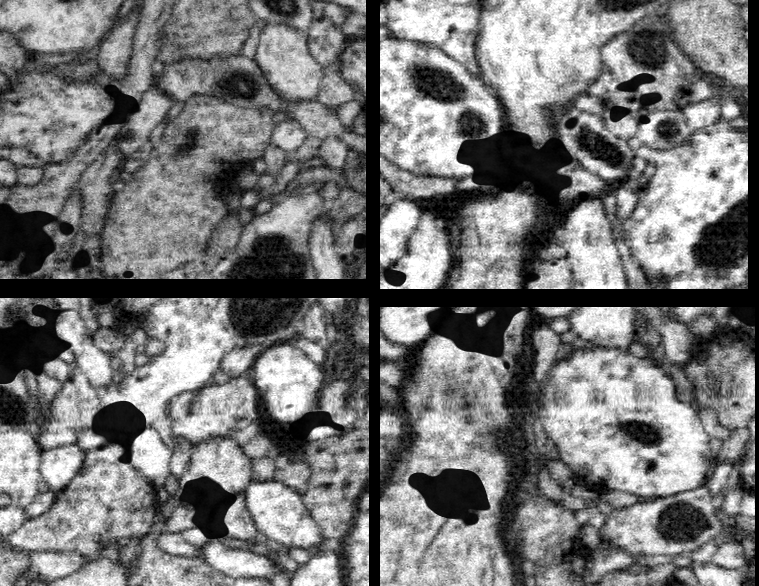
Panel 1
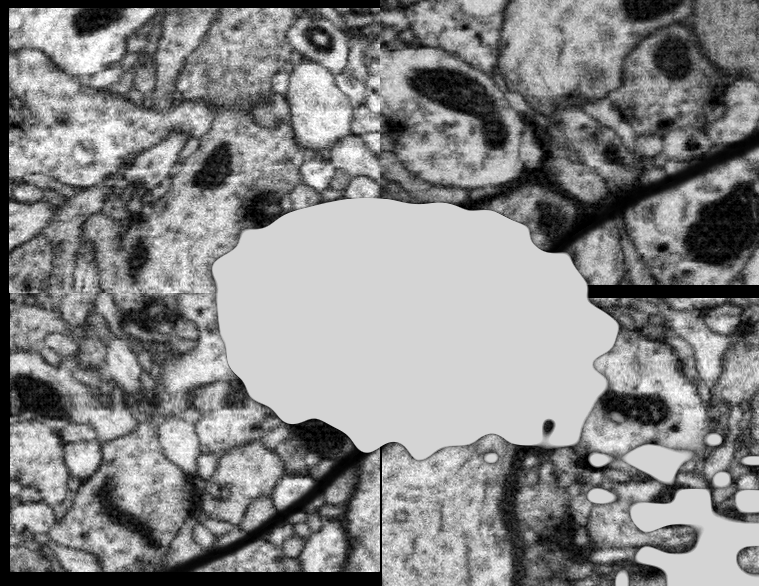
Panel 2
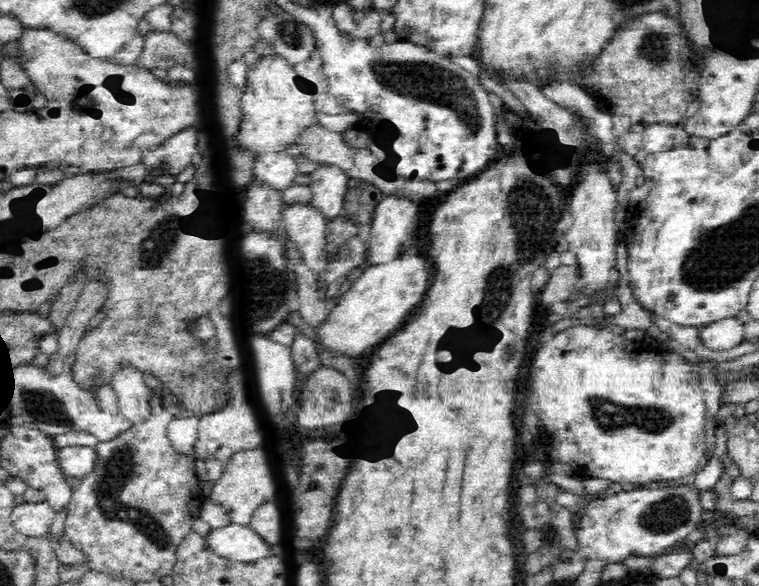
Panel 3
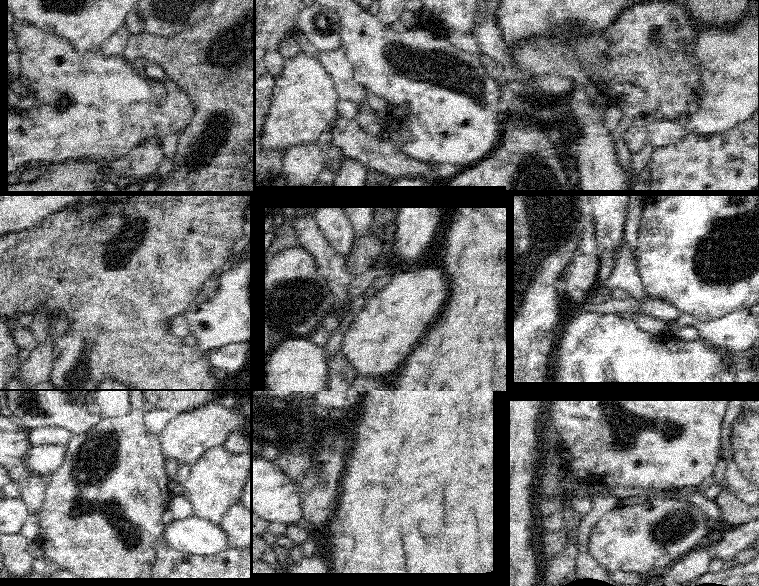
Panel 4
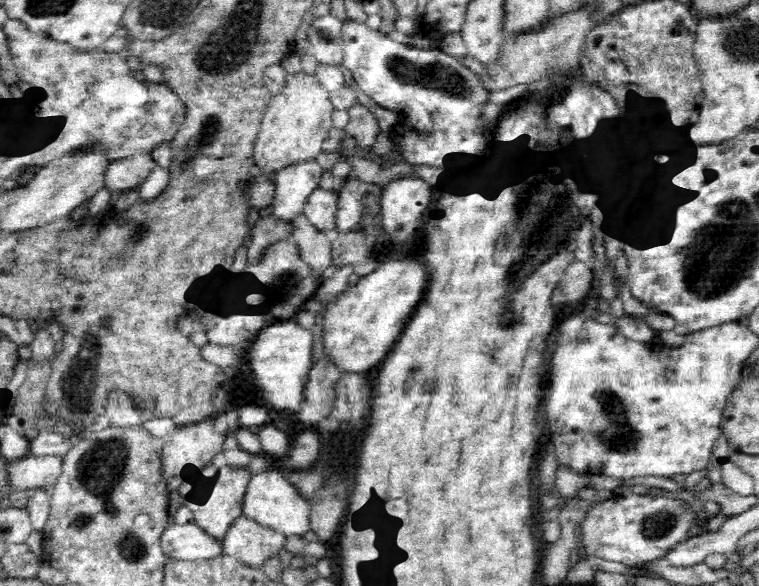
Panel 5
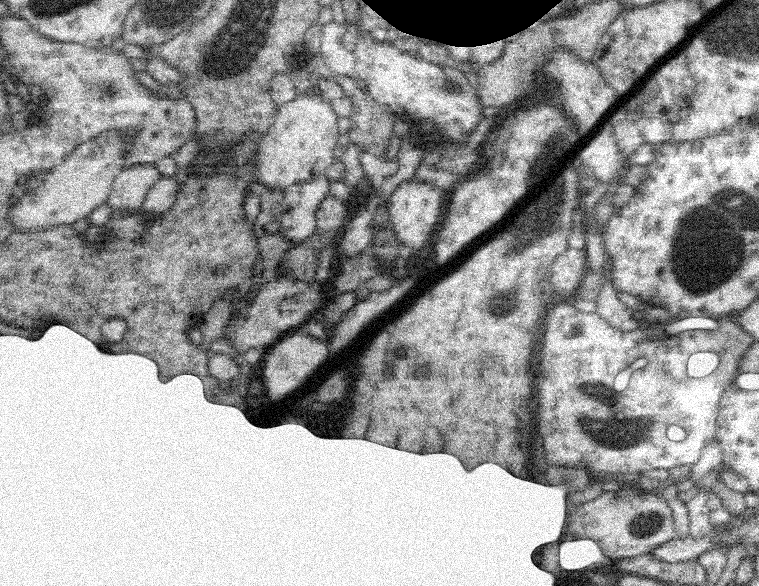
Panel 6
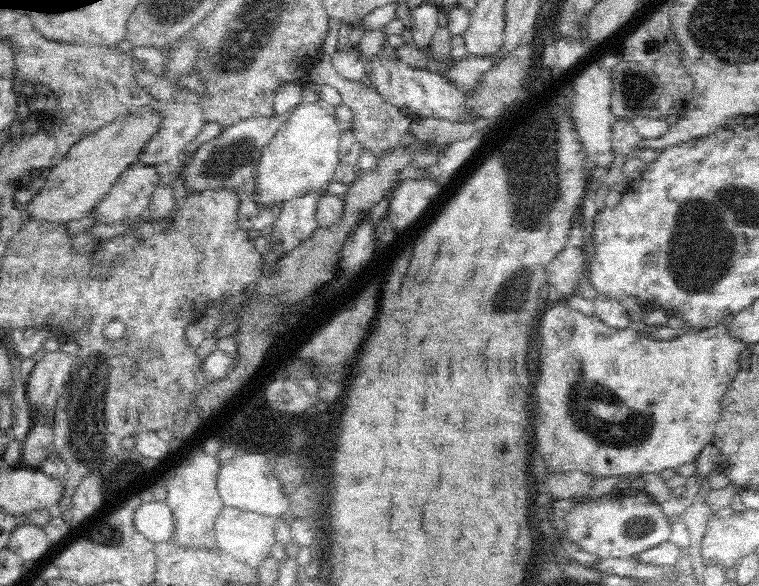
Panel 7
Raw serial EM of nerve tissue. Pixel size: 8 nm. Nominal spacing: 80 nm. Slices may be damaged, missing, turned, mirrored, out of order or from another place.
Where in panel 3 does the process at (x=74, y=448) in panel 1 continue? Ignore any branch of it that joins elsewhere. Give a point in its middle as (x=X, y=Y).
(x=77, y=461)

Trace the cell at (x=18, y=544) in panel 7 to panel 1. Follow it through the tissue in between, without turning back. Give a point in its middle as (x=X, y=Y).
(x=6, y=521)

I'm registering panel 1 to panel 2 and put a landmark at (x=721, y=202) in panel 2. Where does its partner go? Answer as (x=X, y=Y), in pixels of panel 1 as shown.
(x=721, y=220)

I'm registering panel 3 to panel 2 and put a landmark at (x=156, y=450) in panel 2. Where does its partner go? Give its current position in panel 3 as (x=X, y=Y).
(x=160, y=450)

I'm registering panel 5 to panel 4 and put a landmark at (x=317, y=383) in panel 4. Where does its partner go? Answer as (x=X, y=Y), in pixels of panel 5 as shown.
(x=306, y=371)

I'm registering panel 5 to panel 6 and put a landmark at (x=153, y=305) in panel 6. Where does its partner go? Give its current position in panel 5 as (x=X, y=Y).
(x=143, y=294)

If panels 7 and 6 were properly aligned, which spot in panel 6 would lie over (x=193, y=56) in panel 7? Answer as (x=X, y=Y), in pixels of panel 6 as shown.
(x=191, y=54)

